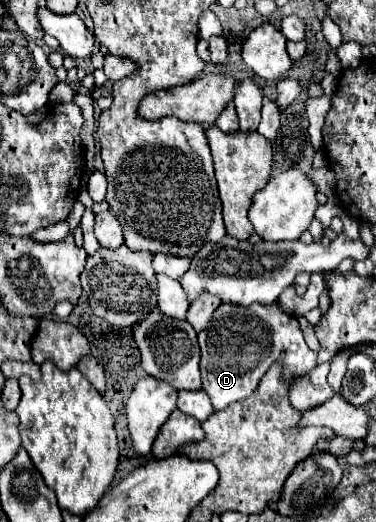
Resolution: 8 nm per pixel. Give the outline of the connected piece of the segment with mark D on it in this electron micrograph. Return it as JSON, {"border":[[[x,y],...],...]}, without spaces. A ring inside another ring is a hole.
{"border":[[[221,304],[209,322],[209,328],[199,334],[201,346],[201,380],[203,390],[209,394],[213,410],[223,410],[233,402],[245,400],[253,394],[259,380],[267,372],[267,368],[279,360],[281,352],[285,352],[283,360],[283,378],[291,382],[295,374],[307,372],[317,366],[317,354],[309,350],[303,340],[303,332],[295,316],[285,314],[279,304],[253,304],[253,306],[233,306]]]}

